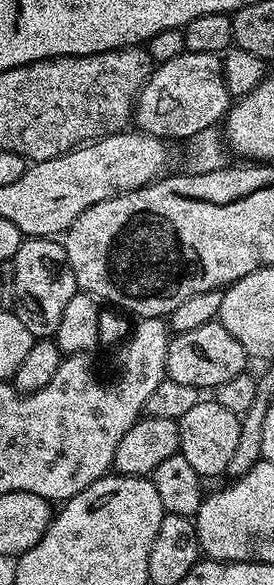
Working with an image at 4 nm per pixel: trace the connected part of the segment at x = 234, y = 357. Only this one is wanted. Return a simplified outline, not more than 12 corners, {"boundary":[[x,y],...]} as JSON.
{"boundary":[[214,321],[169,340],[165,374],[216,389],[246,370],[243,345]]}

